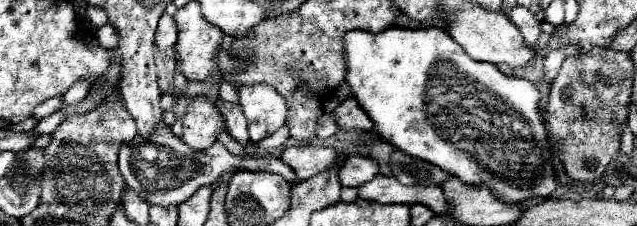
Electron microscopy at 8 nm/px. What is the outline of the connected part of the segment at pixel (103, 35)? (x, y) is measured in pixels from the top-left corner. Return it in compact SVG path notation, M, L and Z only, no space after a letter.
M111 24L101 26L101 28L97 30L97 40L99 40L99 44L101 44L103 48L107 48L107 50L117 48L117 34L115 34L115 28L113 28Z

